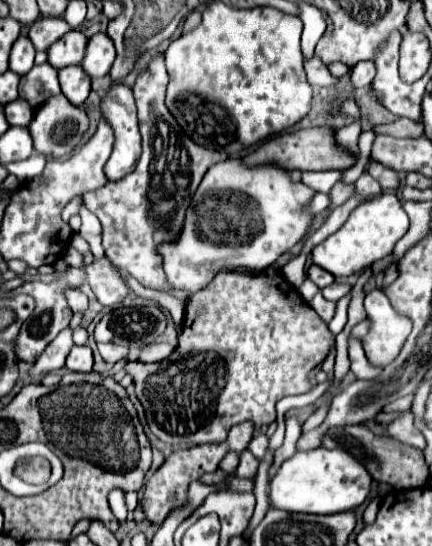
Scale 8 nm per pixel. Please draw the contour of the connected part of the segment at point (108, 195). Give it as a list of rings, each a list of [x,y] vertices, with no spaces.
[[[155,54],[147,68],[137,74],[137,80],[133,84],[139,112],[139,132],[143,138],[143,152],[137,168],[133,170],[133,174],[117,182],[107,182],[99,190],[85,192],[83,202],[103,226],[105,256],[119,270],[129,272],[141,284],[173,292],[173,288],[165,284],[161,256],[155,252],[155,248],[157,244],[173,242],[179,236],[189,202],[207,168],[227,160],[229,156],[225,152],[201,148],[183,132],[183,128],[165,106],[165,90],[167,70],[163,64],[163,54]]]

